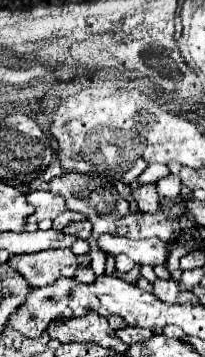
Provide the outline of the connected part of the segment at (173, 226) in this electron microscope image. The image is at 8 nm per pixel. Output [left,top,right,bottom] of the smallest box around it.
[117,210,181,242]

